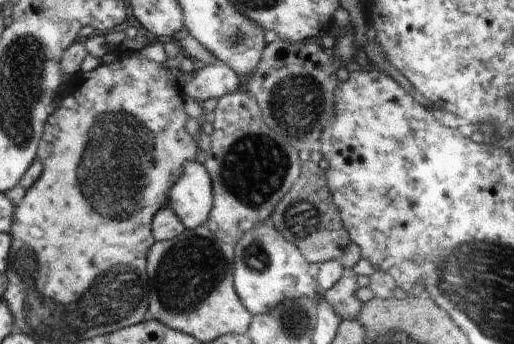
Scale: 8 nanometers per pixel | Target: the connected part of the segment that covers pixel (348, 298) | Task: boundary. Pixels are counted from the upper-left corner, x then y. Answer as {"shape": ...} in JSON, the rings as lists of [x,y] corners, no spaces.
{"shape":[[[348,273],[342,276],[322,297],[326,298],[336,313],[343,319],[344,315],[358,320],[358,312],[362,307],[362,302],[356,298],[356,290],[359,288],[356,283],[356,276]]]}

